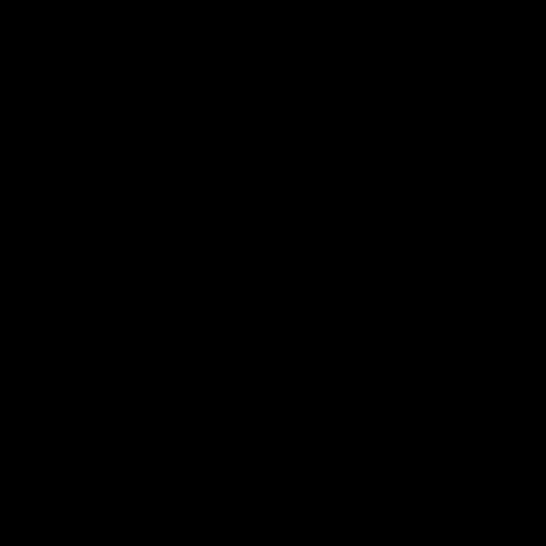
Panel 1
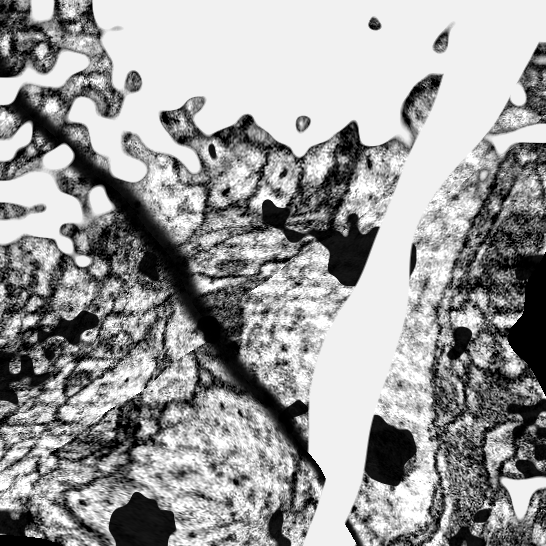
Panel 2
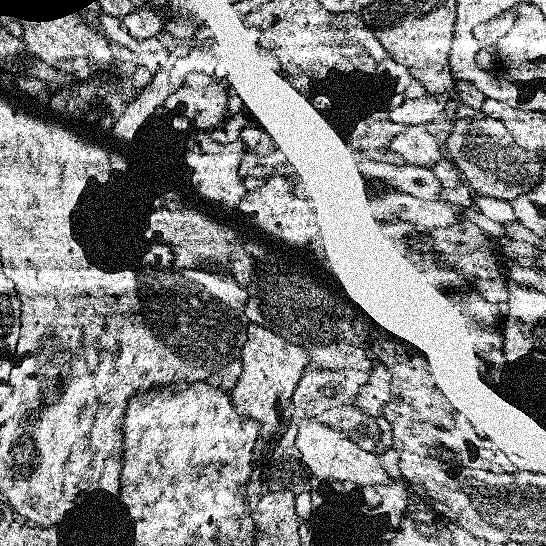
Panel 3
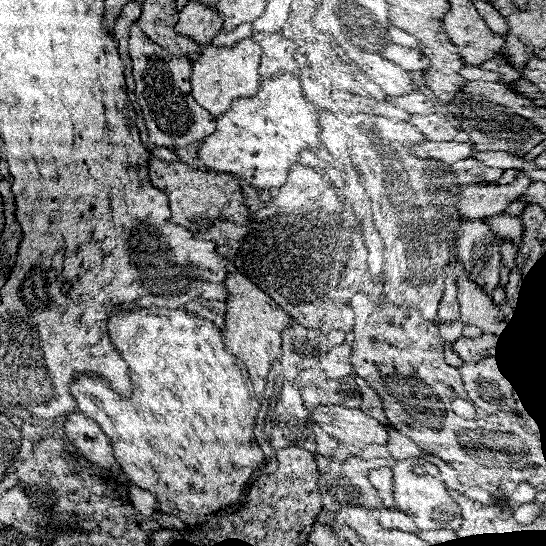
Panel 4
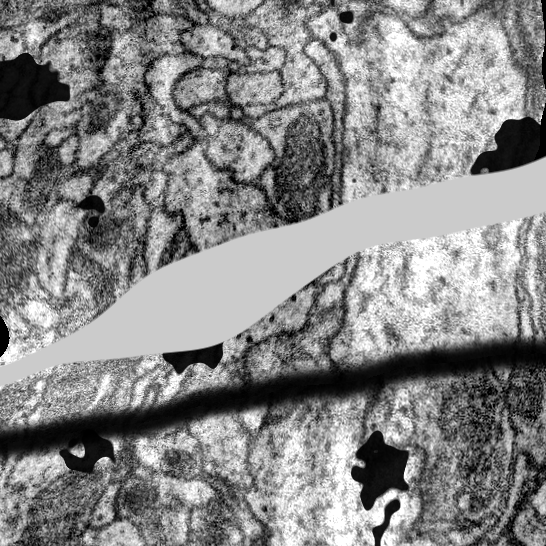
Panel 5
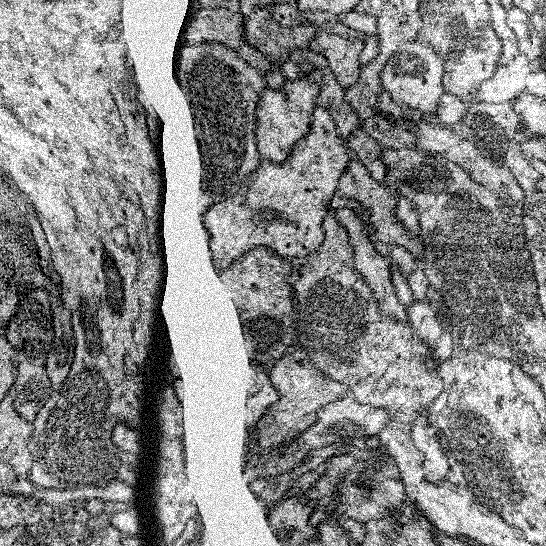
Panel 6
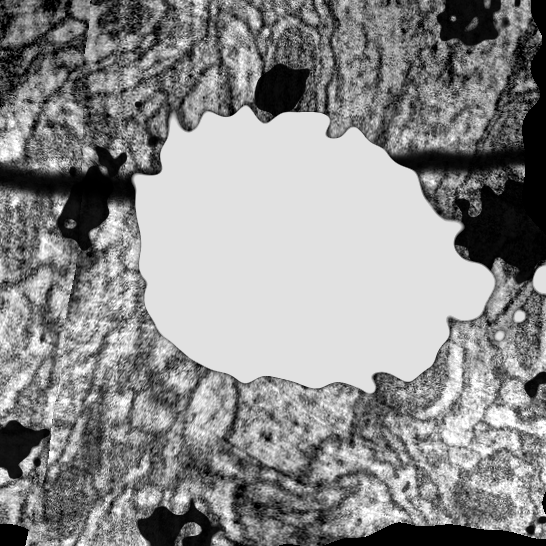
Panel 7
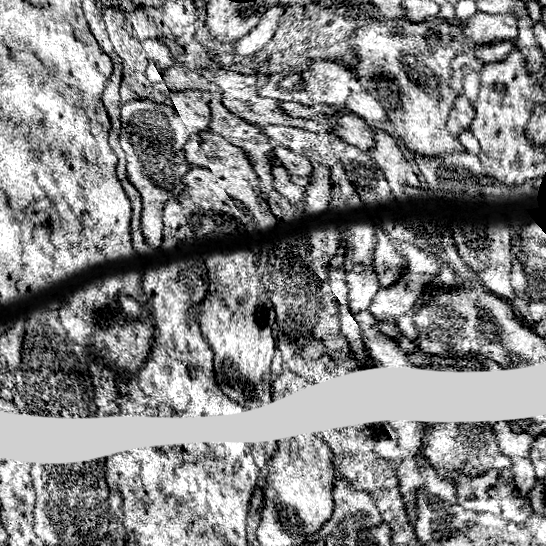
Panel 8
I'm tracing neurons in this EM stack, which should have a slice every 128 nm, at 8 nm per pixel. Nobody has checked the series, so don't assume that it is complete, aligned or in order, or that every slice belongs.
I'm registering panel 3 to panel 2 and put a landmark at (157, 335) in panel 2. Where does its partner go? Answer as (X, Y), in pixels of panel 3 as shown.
(299, 382)

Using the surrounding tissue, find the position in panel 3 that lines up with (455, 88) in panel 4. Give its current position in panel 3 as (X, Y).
(465, 129)

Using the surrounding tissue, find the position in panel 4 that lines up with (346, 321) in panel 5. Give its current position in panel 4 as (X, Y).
(154, 178)

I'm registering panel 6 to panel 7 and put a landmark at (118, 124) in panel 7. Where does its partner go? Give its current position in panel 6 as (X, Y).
(398, 161)

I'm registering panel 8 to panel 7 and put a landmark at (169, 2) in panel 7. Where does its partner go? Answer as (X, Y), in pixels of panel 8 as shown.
(260, 88)

